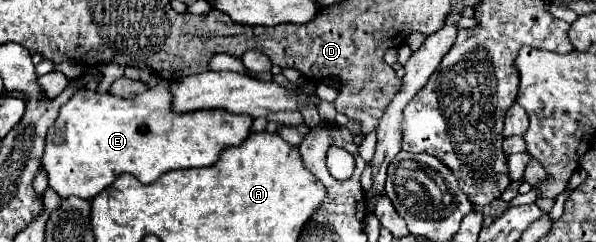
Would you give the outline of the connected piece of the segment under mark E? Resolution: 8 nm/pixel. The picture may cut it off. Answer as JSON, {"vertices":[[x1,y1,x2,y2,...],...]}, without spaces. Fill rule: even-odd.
{"vertices":[[161,78,153,88,135,98,117,98,109,92,99,94,87,88,73,94,73,98,61,106,59,118,47,134,43,168,49,174,49,186,61,198,79,196,85,200,93,200,101,190,111,186,119,174,133,174,143,184,153,184,161,174,169,170,215,164,223,148,241,144,251,132,253,118,243,114,229,114,227,110,197,110,189,114,177,114,173,110,171,96,173,94,169,94,169,82]]}

